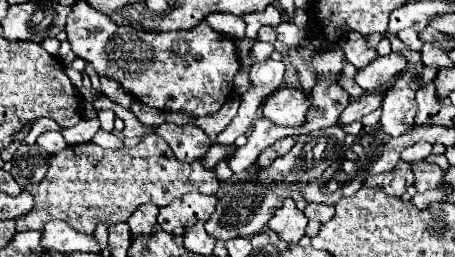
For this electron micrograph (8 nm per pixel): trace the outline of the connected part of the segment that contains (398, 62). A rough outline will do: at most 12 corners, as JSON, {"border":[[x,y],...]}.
{"border":[[399,53],[377,57],[359,69],[355,81],[365,91],[387,87],[407,67]]}

